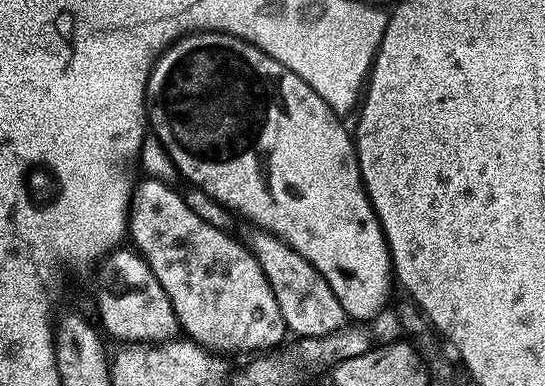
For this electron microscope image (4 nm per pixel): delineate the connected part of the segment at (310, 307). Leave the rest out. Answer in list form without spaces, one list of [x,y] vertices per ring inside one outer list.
[[[259,228],[249,229],[246,245],[248,251],[256,257],[262,272],[266,272],[266,280],[274,288],[274,300],[278,300],[278,308],[282,308],[282,320],[289,331],[296,333],[297,339],[321,338],[332,334],[346,325],[346,315],[342,304],[338,304],[338,296],[326,284],[326,276],[290,248],[277,234]]]

